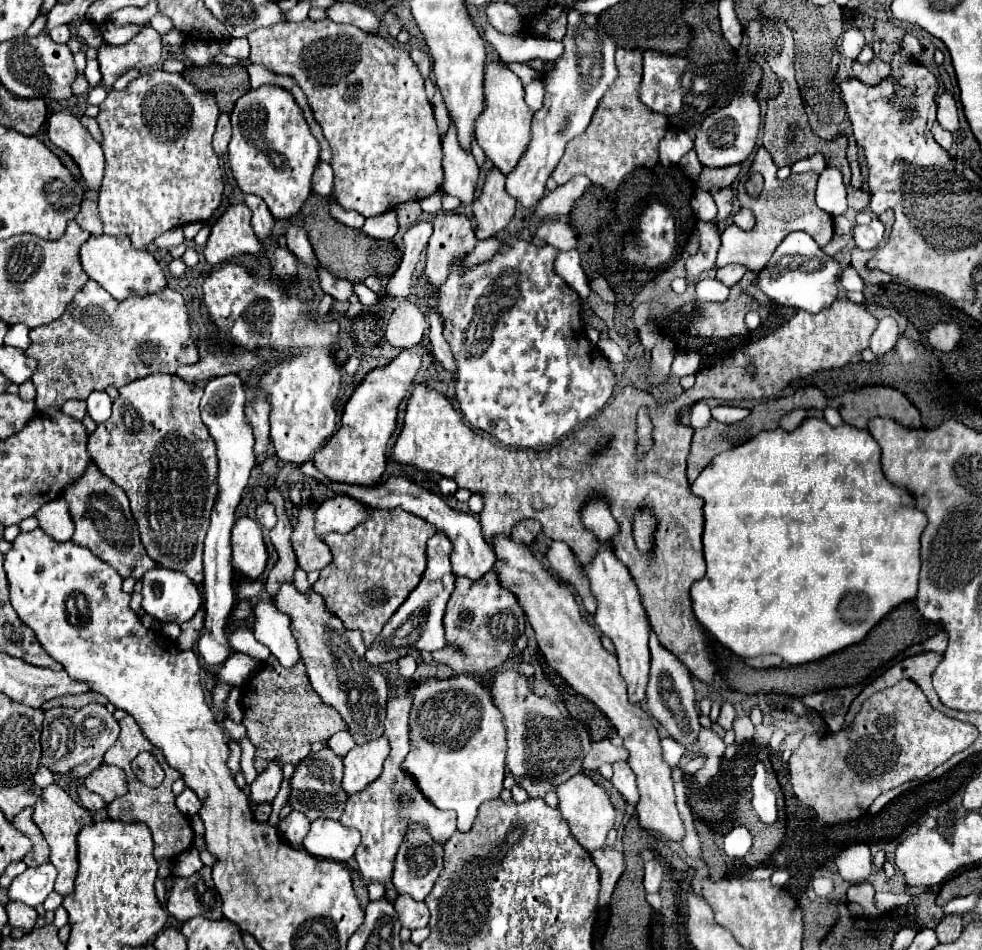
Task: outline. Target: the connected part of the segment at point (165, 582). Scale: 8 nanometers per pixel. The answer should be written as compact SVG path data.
M156 566L156 568L148 570L142 576L142 608L152 618L156 618L160 622L182 624L182 622L190 620L198 612L200 606L202 606L200 590L198 590L198 586L184 572L180 572L180 570L174 572L174 570Z

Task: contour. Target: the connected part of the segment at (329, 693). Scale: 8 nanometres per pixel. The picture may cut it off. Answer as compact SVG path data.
M294 584L280 586L274 598L274 606L292 620L290 630L298 642L298 650L302 662L306 664L312 688L324 702L340 712L356 744L378 740L384 732L382 722L386 718L388 686L386 678L366 662L366 648L360 632L356 634L356 630L346 630L340 618L336 618L336 614L324 606L324 598L320 598L320 594L310 592L306 596L296 590Z

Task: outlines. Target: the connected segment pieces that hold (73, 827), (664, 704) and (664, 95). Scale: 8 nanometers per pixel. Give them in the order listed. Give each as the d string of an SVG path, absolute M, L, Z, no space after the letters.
M52 784L42 790L36 806L34 806L34 822L42 830L48 846L50 846L50 862L58 870L58 878L54 884L54 890L62 896L74 892L74 878L78 872L78 852L76 852L76 834L80 832L82 826L92 824L92 814L82 808L78 802L72 800L72 796L62 790L60 786Z
M650 630L650 680L648 680L648 690L646 690L646 704L650 714L668 730L670 738L674 738L678 744L684 746L684 754L690 756L696 748L696 738L700 732L700 722L698 722L698 710L694 704L694 688L692 688L692 676L690 670L670 652L666 650L656 632Z
M644 52L642 102L646 102L654 112L676 116L684 104L682 98L685 91L680 86L684 68L684 58L664 56L660 52Z

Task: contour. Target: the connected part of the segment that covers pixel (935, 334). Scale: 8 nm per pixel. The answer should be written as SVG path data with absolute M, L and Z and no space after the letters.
M942 324L942 326L934 326L928 332L928 342L942 350L942 352L954 352L960 348L962 342L962 330L956 324Z

